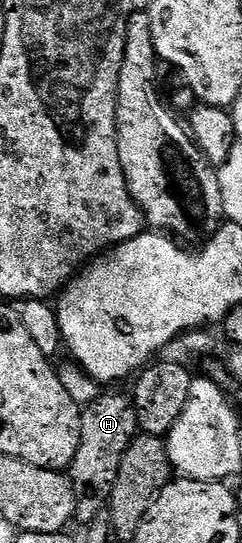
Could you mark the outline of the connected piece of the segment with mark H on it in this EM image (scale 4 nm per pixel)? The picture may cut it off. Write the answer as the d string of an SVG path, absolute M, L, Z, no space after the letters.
M97 394L80 412L80 440L78 453L74 453L74 461L70 468L71 482L77 488L88 487L91 483L111 485L118 477L118 465L122 465L126 449L137 434L136 410L131 398L127 394Z

